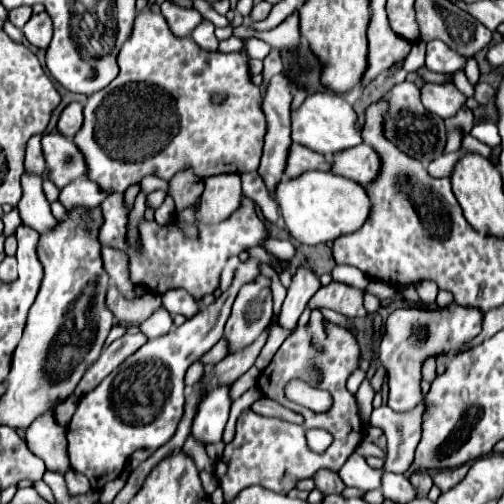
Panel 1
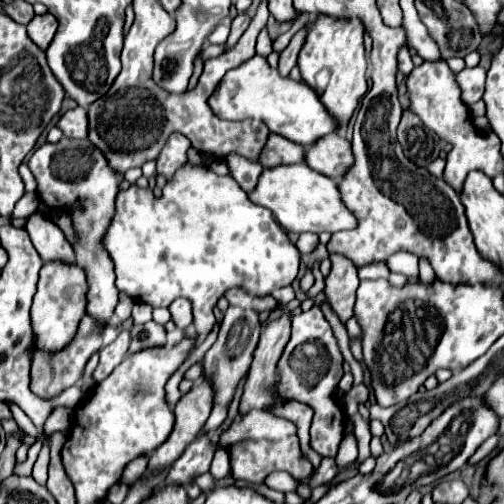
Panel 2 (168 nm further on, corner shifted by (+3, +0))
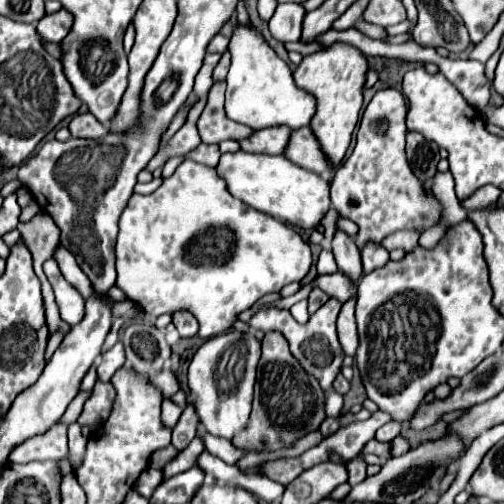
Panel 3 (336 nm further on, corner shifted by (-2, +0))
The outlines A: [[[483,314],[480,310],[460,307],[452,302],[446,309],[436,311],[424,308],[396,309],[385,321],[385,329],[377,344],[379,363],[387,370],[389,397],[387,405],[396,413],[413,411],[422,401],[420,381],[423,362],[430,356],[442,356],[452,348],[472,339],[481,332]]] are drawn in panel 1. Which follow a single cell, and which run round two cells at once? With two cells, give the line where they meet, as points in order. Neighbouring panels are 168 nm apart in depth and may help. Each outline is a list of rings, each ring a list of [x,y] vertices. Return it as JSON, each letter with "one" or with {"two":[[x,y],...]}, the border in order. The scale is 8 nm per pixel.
{"A":"one"}

